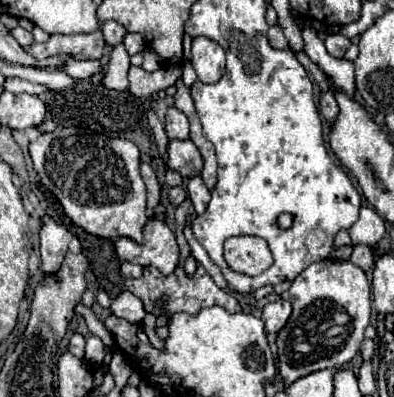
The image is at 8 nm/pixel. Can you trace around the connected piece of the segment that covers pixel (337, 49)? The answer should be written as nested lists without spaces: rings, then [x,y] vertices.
[[[330,34],[328,38],[326,38],[326,50],[332,54],[332,56],[336,56],[336,58],[342,58],[344,54],[346,54],[346,50],[350,48],[350,38],[346,38],[344,34]]]

